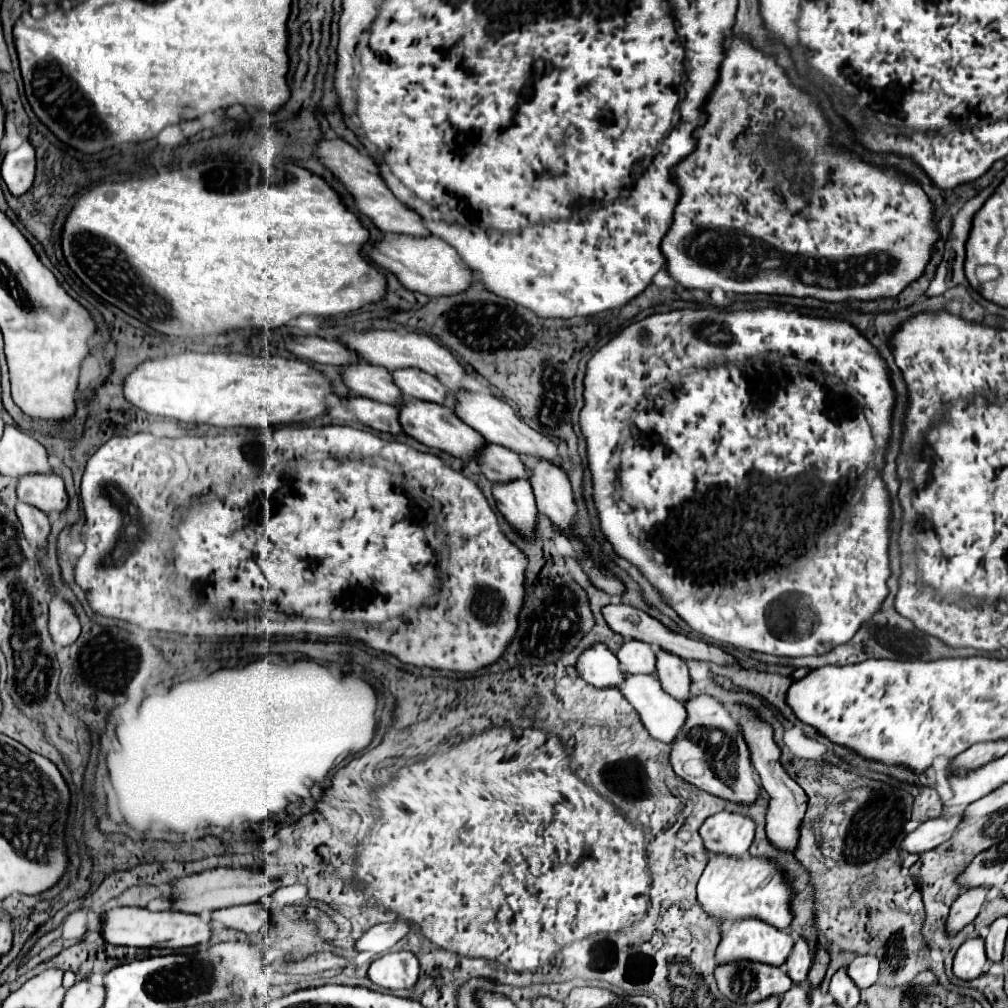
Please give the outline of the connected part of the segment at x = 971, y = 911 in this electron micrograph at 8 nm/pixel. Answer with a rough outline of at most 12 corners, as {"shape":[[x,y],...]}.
{"shape":[[985,887],[961,893],[951,905],[947,933],[955,935],[981,911]]}

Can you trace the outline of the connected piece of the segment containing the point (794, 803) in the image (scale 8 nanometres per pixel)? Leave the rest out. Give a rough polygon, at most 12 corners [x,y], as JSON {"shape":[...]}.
{"shape":[[741,707],[741,725],[769,795],[767,837],[795,853],[805,791],[779,763],[771,725]]}

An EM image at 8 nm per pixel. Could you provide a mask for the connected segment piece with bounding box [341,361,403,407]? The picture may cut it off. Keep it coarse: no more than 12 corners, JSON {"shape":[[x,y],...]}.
{"shape":[[347,365],[341,377],[357,395],[403,403],[391,373],[379,365]]}

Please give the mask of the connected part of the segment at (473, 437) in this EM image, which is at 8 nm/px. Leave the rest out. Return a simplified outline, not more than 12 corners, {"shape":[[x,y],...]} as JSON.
{"shape":[[405,401],[407,435],[453,457],[473,459],[485,443],[449,405]]}

